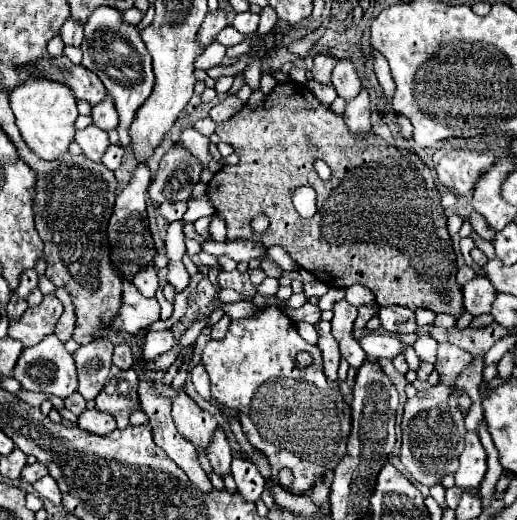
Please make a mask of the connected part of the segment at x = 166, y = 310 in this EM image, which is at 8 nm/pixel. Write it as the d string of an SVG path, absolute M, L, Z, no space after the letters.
M159 287L159 289L157 290L155 294L155 298L157 298L157 301L161 308L160 309L160 319L167 320L173 314L173 305L164 298L162 290L163 288Z

